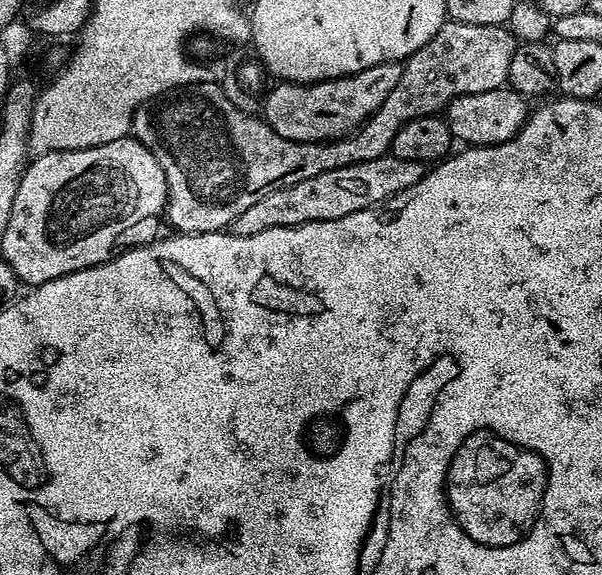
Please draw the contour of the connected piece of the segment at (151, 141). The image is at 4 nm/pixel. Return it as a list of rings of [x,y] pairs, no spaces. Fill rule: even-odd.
[[[447,19],[428,43],[406,57],[402,64],[400,82],[392,86],[392,94],[384,98],[384,102],[362,123],[361,128],[336,140],[292,142],[288,138],[280,138],[280,134],[276,134],[276,130],[272,130],[265,119],[240,110],[235,104],[228,102],[222,85],[218,82],[187,84],[173,94],[159,99],[153,105],[154,112],[146,112],[145,107],[136,109],[132,132],[144,146],[152,150],[152,154],[156,154],[160,170],[164,170],[164,178],[168,182],[164,216],[169,227],[171,224],[174,227],[171,229],[178,234],[221,232],[229,229],[235,218],[248,210],[248,206],[260,202],[264,194],[272,194],[272,190],[304,182],[304,178],[316,178],[316,174],[324,170],[340,170],[340,166],[352,166],[356,162],[368,162],[372,158],[387,155],[392,146],[392,138],[396,138],[396,130],[400,130],[404,122],[441,113],[457,96],[484,94],[484,90],[503,87],[509,78],[509,66],[515,47],[516,41],[509,27],[501,24],[468,26],[464,22]]]

